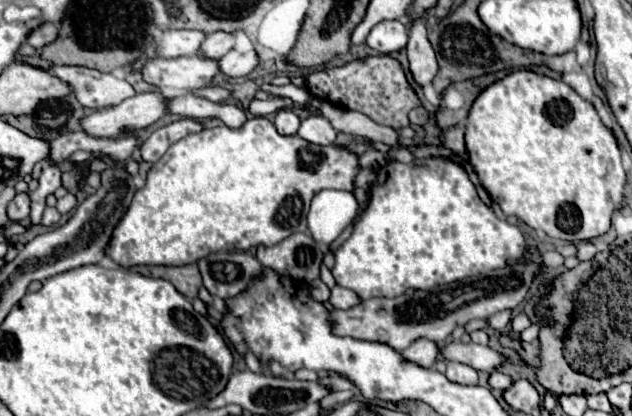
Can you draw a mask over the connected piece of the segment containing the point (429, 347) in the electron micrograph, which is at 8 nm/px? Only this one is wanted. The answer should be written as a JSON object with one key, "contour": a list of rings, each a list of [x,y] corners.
{"contour":[[[416,340],[414,344],[410,344],[410,348],[406,348],[406,352],[402,352],[406,360],[416,362],[422,368],[434,368],[438,354],[440,348],[432,340]]]}

